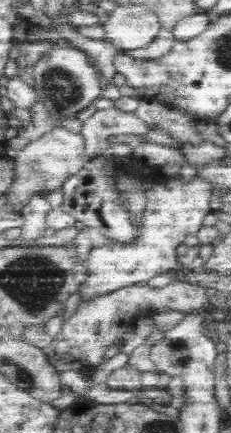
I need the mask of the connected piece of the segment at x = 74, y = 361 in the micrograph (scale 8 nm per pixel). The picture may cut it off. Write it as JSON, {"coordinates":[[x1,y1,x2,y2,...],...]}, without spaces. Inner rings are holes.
{"coordinates":[[178,276,164,287,131,285,101,299,79,304,70,319,63,322,61,332,54,337,54,341,43,350,59,373,68,369,88,373,105,360,103,356,107,349,115,345,128,330,127,326,137,312,152,312,162,307,171,307,186,314,203,313,208,297,205,286,187,283]]}

